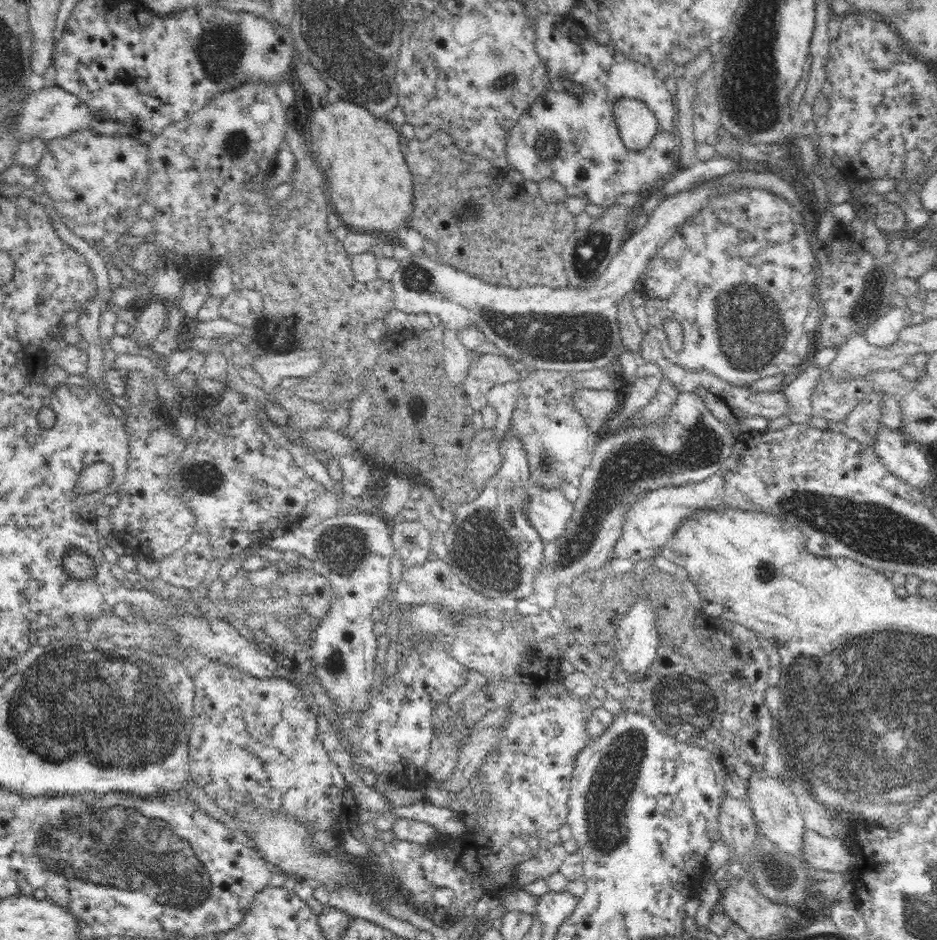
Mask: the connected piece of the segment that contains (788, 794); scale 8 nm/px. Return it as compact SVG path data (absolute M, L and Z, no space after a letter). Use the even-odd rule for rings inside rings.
M764 770L756 771L752 774L747 786L747 796L753 802L754 821L759 828L759 834L762 838L773 842L778 850L804 865L801 845L804 841L806 827L796 802L796 796L792 792L792 787L788 786L788 779L770 777Z

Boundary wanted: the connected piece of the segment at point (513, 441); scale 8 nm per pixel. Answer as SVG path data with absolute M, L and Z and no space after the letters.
M508 432L499 443L502 456L500 470L484 484L475 501L463 503L453 512L456 524L445 536L448 549L445 561L450 565L451 572L458 580L467 582L468 586L484 595L488 603L496 598L508 603L522 598L532 600L536 570L542 566L544 554L544 542L526 515L530 501L528 488L532 486L526 451L519 438Z

